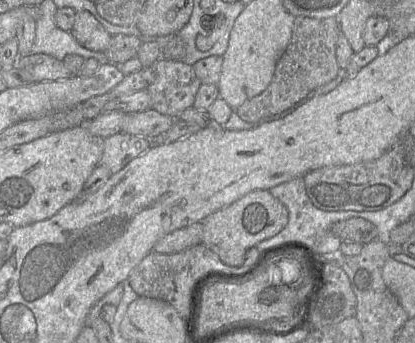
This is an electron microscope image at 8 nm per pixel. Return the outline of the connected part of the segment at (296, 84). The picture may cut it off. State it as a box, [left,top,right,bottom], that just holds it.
[236,17,341,124]

